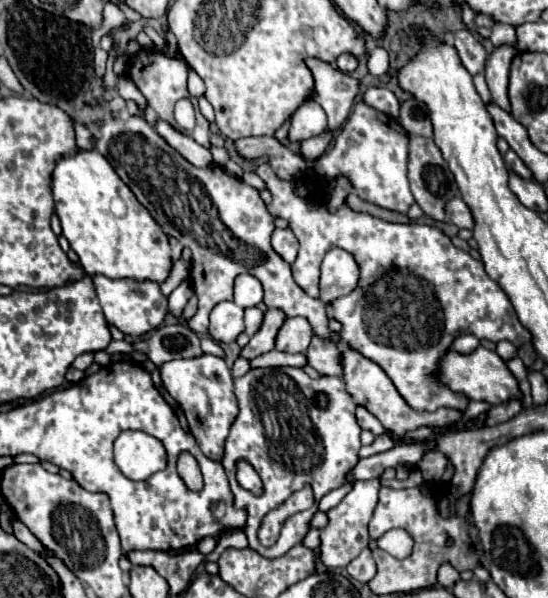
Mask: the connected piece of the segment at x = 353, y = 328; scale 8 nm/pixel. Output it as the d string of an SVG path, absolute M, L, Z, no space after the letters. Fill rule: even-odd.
M263 163L257 167L257 175L265 181L267 189L273 195L273 201L267 205L269 213L273 217L283 217L289 221L291 231L299 239L299 255L295 259L293 277L297 285L309 295L319 297L319 265L327 249L341 247L345 251L351 251L361 267L361 279L359 279L359 293L349 293L345 297L339 297L327 305L327 317L337 319L343 323L343 343L365 355L367 359L375 361L393 381L401 397L415 409L415 411L437 411L441 407L447 409L459 409L463 411L467 407L467 399L461 393L451 393L447 387L439 385L435 371L439 357L449 349L453 339L463 333L471 333L477 339L489 339L493 343L507 339L515 347L529 343L531 335L529 331L519 323L517 313L505 295L505 291L485 273L483 263L473 259L467 251L457 249L451 239L437 227L427 227L419 223L389 223L377 217L371 217L369 213L353 211L347 203L343 203L337 211L329 211L327 203L315 201L315 195L301 197L297 195L297 183L285 181L275 175L275 171L269 167L269 163ZM309 203L319 203L315 211L309 209Z

